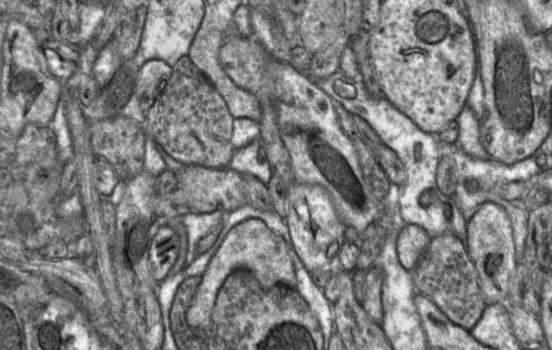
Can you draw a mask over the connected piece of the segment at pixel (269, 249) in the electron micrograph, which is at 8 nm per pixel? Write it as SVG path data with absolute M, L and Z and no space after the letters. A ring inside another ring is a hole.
M246 219L229 231L202 274L195 296L186 311L186 321L191 327L202 326L208 321L221 286L232 272L239 269L251 271L264 289L276 285L296 289L294 264L285 240L270 230L263 221Z

